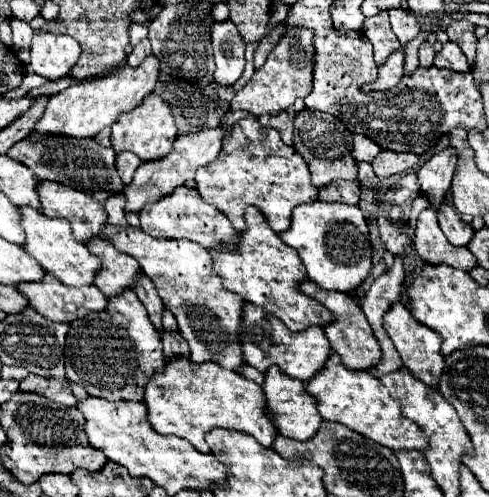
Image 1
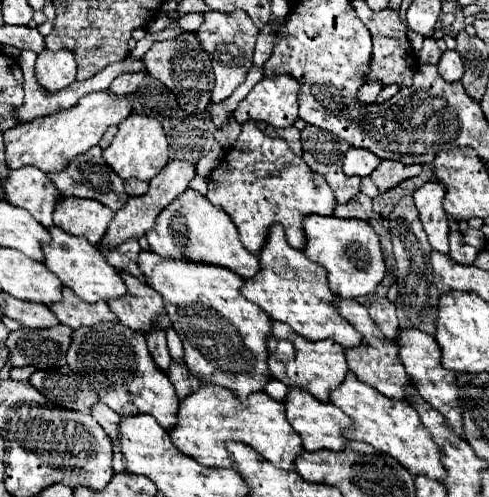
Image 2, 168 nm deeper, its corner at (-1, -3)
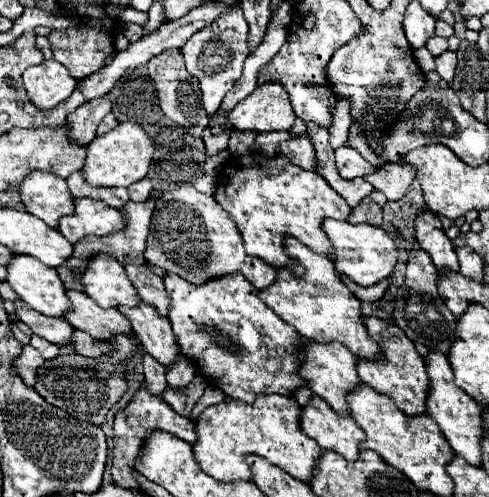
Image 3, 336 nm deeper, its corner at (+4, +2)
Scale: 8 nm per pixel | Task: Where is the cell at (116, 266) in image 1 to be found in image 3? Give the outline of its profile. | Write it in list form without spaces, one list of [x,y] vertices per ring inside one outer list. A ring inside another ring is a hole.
[[[138,302],[132,308],[118,306],[118,310],[128,318],[132,334],[140,340],[144,350],[160,364],[168,366],[180,356],[168,318],[160,316],[154,306],[148,306],[148,302]]]

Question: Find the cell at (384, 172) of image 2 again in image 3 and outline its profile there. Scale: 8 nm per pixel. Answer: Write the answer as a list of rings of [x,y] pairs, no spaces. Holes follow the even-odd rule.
[[[402,162],[402,164],[384,164],[376,168],[372,174],[368,174],[366,180],[376,190],[380,190],[388,200],[400,200],[410,188],[414,176],[416,176],[416,168]]]

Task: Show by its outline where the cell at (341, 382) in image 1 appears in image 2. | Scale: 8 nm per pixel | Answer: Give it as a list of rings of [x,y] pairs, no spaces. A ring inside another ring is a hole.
[[[349,371],[345,383],[341,383],[341,387],[337,387],[337,391],[333,391],[331,403],[337,405],[355,423],[355,429],[345,433],[347,439],[369,443],[377,451],[391,455],[415,477],[425,475],[433,481],[443,481],[447,477],[445,467],[441,463],[439,445],[433,441],[429,429],[425,429],[425,425],[421,423],[421,417],[417,415],[417,411],[407,401],[389,399],[389,397],[381,395],[379,391],[373,391],[369,385],[361,383]]]

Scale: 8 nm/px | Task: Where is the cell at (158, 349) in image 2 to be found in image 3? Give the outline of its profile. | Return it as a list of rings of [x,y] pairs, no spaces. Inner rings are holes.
[[[144,354],[142,370],[144,370],[144,382],[148,384],[146,388],[152,394],[162,394],[164,388],[168,386],[168,382],[166,382],[166,368],[160,362],[156,362],[156,358],[152,358],[150,354]]]

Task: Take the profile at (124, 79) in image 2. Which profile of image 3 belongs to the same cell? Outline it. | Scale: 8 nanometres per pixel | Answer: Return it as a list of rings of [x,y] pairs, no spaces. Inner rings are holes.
[[[104,94],[102,98],[90,100],[84,106],[78,106],[76,112],[72,112],[68,116],[66,122],[72,122],[74,128],[74,140],[76,142],[92,142],[96,136],[96,126],[102,122],[102,118],[112,110],[112,102],[108,98],[108,94]]]

